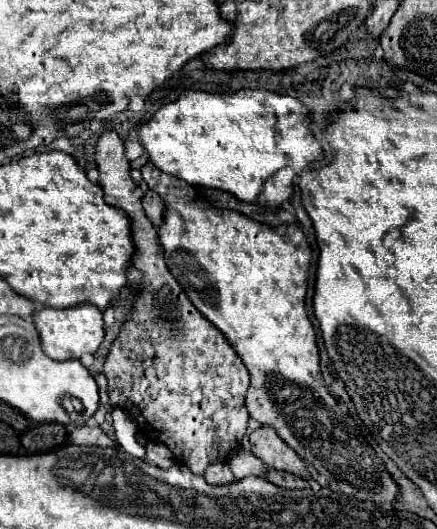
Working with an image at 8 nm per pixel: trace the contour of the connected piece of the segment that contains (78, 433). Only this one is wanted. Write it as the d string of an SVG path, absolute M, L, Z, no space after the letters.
M87 424L87 426L81 426L81 428L75 428L71 430L69 434L69 440L73 444L79 444L79 446L101 446L101 448L113 448L117 446L115 440L111 440L97 424Z

